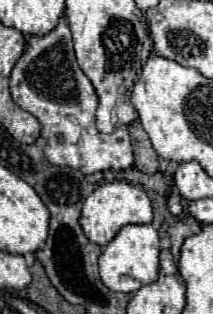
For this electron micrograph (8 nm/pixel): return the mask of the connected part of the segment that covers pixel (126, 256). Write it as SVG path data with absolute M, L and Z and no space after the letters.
M125 225L99 257L99 275L105 287L119 293L135 293L139 287L157 281L159 271L159 235L153 225Z

